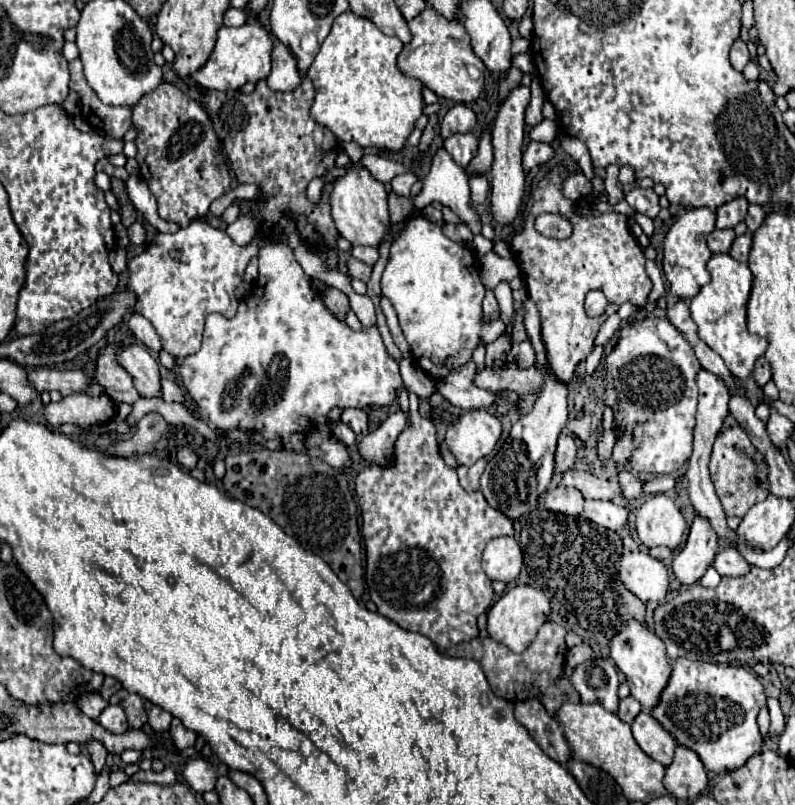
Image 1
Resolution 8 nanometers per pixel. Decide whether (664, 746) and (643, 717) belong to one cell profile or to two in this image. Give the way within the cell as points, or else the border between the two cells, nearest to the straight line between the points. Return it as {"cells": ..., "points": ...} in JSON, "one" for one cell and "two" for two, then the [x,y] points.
{"cells":"one","points":[[653,730]]}

